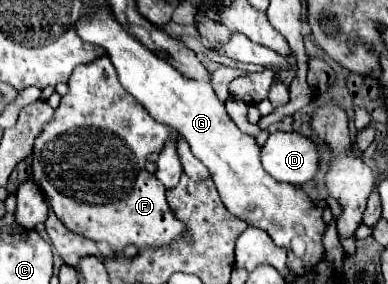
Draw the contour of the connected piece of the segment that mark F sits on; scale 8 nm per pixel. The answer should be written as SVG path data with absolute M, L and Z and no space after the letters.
M98 56L90 64L82 64L68 80L68 94L55 109L54 120L46 126L46 136L40 134L32 154L32 176L48 198L54 214L76 234L94 242L108 242L120 254L124 246L134 244L138 250L144 246L164 246L184 234L184 224L174 218L168 208L164 186L150 174L144 164L146 156L160 152L164 142L176 140L178 132L166 124L156 122L134 96L130 96L118 82L110 58Z

